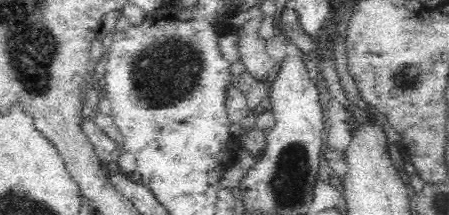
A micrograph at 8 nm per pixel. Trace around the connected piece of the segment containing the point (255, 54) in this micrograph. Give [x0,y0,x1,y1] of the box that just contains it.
[236,17,275,82]

